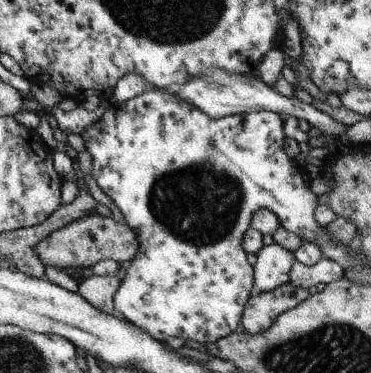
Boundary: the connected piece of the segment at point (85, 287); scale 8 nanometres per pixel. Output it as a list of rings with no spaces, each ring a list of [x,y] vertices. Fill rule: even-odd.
[[[93,274],[78,284],[77,292],[88,304],[96,307],[96,310],[112,315],[115,314],[113,296],[119,282],[116,275],[101,277]]]

